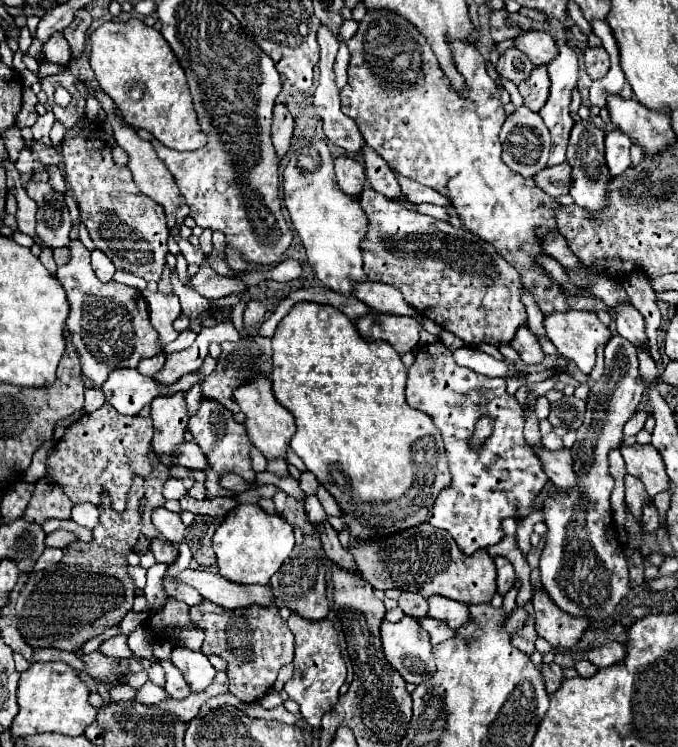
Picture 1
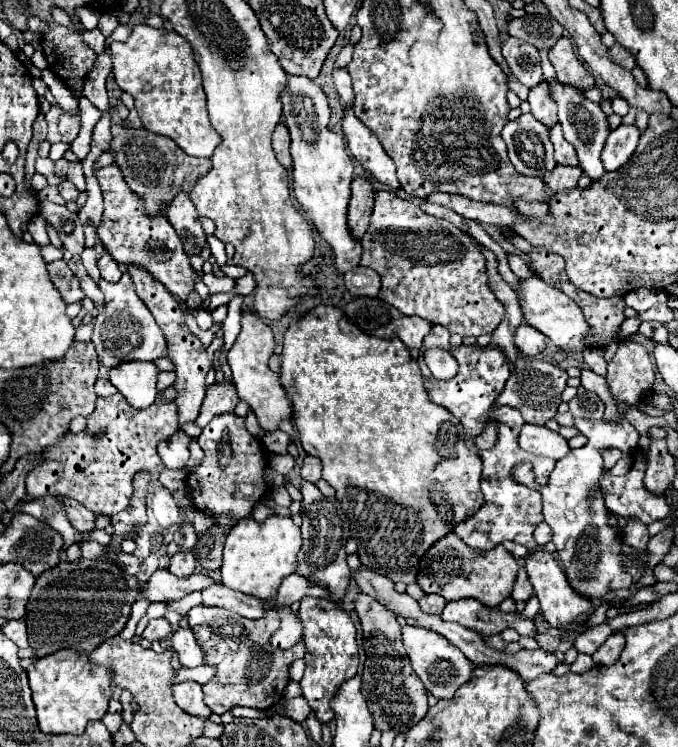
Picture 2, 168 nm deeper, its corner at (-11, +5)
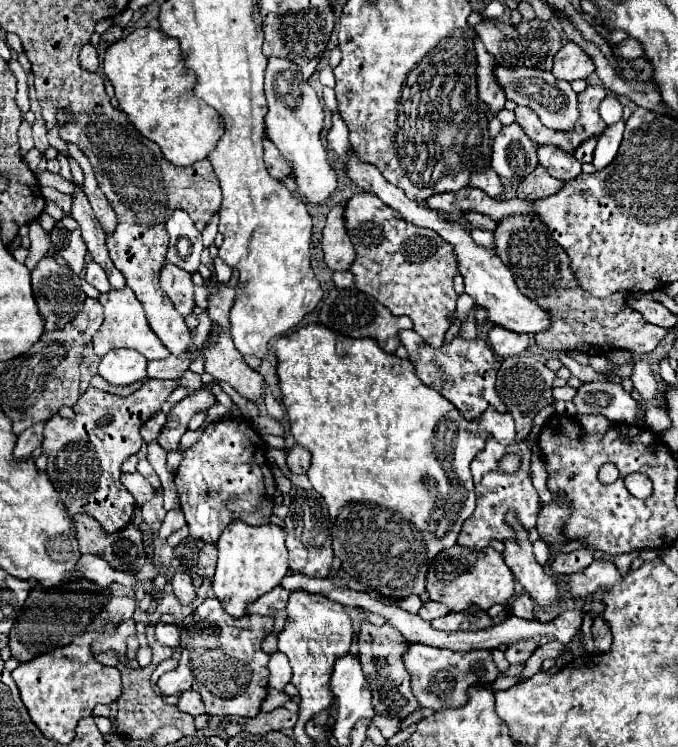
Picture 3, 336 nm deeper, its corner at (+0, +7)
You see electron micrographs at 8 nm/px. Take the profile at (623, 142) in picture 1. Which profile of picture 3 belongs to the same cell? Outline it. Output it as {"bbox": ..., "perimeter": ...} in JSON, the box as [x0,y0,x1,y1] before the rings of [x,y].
{"bbox":[593,122,625,170],"perimeter":[[[617,122],[613,126],[607,126],[605,132],[599,136],[597,148],[593,154],[593,166],[597,170],[603,170],[605,166],[609,166],[613,162],[613,158],[619,150],[621,138],[623,138],[623,128],[625,128],[625,122]]]}

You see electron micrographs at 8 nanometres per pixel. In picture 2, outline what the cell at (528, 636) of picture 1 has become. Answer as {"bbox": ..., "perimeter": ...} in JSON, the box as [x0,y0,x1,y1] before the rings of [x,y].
{"bbox":[444,598,538,636],"perimeter":[[[472,598],[460,600],[460,602],[448,602],[444,612],[444,620],[458,622],[470,630],[476,630],[480,634],[500,634],[504,628],[514,628],[520,636],[536,636],[538,628],[534,620],[522,618],[516,614],[504,614],[496,608],[488,608]]]}

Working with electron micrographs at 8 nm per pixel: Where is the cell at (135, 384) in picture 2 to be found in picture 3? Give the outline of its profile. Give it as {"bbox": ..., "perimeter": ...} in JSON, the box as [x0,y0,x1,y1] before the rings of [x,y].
{"bbox":[99,350,147,384],"perimeter":[[[117,350],[117,352],[107,352],[101,358],[99,364],[99,374],[111,382],[111,384],[131,384],[135,380],[145,380],[147,378],[147,360],[133,350]]]}

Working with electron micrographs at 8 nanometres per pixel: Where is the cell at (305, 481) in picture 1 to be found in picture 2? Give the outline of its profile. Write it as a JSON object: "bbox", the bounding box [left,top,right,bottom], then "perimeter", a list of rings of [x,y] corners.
{"bbox":[300,456,322,484],"perimeter":[[[306,456],[304,462],[302,462],[302,470],[300,470],[302,478],[316,484],[320,478],[322,478],[322,462],[314,456]]]}

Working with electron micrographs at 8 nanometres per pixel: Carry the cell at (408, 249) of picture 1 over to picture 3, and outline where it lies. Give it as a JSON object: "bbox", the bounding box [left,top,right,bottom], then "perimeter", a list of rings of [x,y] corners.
{"bbox":[343,192,459,348],"perimeter":[[[359,192],[351,200],[347,200],[343,216],[345,216],[347,234],[357,252],[357,260],[351,266],[351,272],[355,276],[355,288],[373,296],[383,306],[387,306],[391,314],[409,316],[413,320],[413,330],[427,344],[439,348],[443,344],[445,332],[449,330],[449,314],[455,310],[455,302],[457,302],[457,294],[453,290],[453,276],[459,272],[459,268],[453,248],[447,242],[443,242],[437,232],[405,222],[399,216],[399,212],[393,212],[389,206],[385,206],[377,196],[369,192]]]}

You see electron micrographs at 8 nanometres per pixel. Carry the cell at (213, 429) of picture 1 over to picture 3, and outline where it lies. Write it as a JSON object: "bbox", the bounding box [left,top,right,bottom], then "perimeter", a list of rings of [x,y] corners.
{"bbox":[175,418,275,544],"perimeter":[[[235,418],[211,422],[199,440],[181,454],[183,460],[175,472],[175,486],[193,538],[217,544],[225,526],[233,520],[249,526],[269,524],[275,488],[271,488],[273,480],[265,458],[265,442],[249,424],[241,424]]]}

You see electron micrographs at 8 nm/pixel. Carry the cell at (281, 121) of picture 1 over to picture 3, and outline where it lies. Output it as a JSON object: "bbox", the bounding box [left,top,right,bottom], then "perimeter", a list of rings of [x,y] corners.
{"bbox":[263,138,291,180],"perimeter":[[[265,138],[263,140],[263,148],[265,148],[267,172],[277,180],[287,178],[291,174],[291,168],[289,168],[289,164],[285,164],[285,158],[281,156],[281,152],[277,152],[277,146],[269,138]]]}

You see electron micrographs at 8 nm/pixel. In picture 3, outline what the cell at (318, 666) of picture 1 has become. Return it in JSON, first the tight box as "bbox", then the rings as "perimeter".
{"bbox":[279,590,353,726],"perimeter":[[[301,590],[289,596],[287,614],[289,618],[285,622],[285,630],[279,634],[279,652],[289,658],[289,664],[293,668],[291,684],[301,694],[297,724],[305,726],[309,718],[331,706],[333,694],[329,692],[329,676],[333,674],[335,660],[345,656],[351,648],[353,624],[339,602],[329,600],[321,594],[309,594]]]}

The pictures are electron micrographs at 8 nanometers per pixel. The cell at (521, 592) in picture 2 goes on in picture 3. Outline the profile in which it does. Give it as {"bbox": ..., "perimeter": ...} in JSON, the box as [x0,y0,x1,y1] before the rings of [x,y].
{"bbox":[511,592,535,620],"perimeter":[[[525,592],[525,594],[521,594],[519,598],[511,598],[511,612],[515,614],[515,616],[519,616],[519,618],[525,618],[525,620],[535,620],[535,606],[533,606],[533,600],[531,600],[531,596]]]}

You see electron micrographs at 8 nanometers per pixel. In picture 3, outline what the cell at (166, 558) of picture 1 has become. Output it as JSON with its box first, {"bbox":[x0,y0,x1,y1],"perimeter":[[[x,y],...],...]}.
{"bbox":[171,572,195,604],"perimeter":[[[177,572],[171,580],[171,586],[173,586],[173,592],[175,596],[181,600],[181,604],[191,604],[195,600],[195,586],[193,586],[193,578],[183,574],[183,572]]]}

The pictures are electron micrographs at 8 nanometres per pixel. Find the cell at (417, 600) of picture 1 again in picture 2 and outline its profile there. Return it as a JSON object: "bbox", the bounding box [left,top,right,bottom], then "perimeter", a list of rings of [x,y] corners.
{"bbox":[418,594,446,614],"perimeter":[[[424,594],[420,600],[418,600],[420,608],[424,612],[430,612],[430,614],[442,614],[444,606],[446,606],[446,600],[440,598],[438,594]]]}

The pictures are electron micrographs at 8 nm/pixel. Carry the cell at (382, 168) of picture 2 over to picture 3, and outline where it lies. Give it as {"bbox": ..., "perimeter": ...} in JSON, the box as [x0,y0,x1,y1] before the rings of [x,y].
{"bbox":[347,150,551,334],"perimeter":[[[349,150],[349,170],[347,172],[349,172],[351,180],[359,188],[363,188],[365,192],[371,192],[377,198],[381,198],[387,206],[397,210],[403,216],[403,220],[409,220],[411,224],[415,224],[419,228],[429,228],[433,232],[439,232],[439,236],[453,246],[455,256],[457,256],[457,264],[459,264],[459,272],[465,278],[465,292],[475,300],[477,306],[487,310],[487,320],[489,322],[493,322],[495,326],[507,328],[511,332],[517,332],[517,334],[521,334],[521,332],[535,334],[535,332],[543,332],[543,330],[549,328],[549,324],[551,324],[549,322],[549,314],[543,308],[539,308],[533,300],[525,298],[519,292],[519,288],[515,286],[515,280],[513,280],[513,274],[509,272],[509,268],[499,260],[499,256],[493,250],[475,244],[471,234],[469,234],[469,230],[465,226],[457,224],[455,220],[447,218],[445,214],[433,212],[431,208],[421,206],[421,204],[409,200],[401,188],[389,184],[373,164],[361,162],[353,150]]]}

